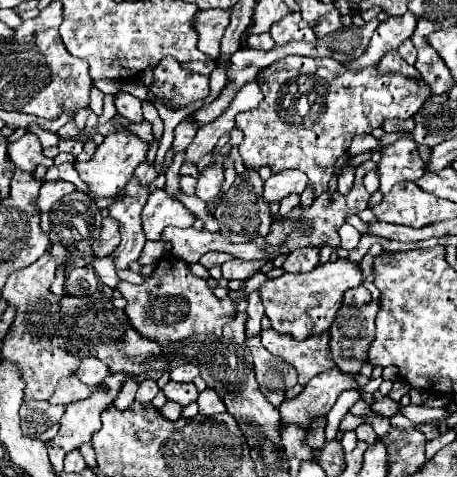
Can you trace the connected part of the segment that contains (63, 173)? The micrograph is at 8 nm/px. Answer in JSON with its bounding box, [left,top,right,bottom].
[58,163,88,192]

